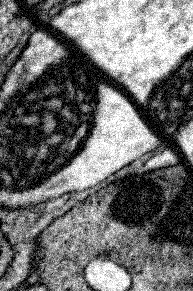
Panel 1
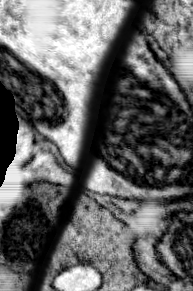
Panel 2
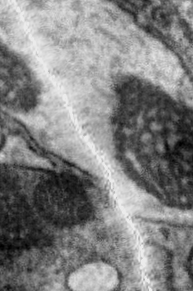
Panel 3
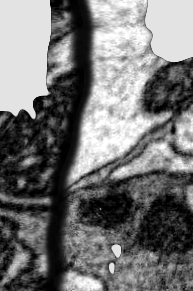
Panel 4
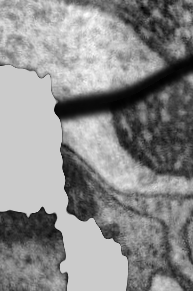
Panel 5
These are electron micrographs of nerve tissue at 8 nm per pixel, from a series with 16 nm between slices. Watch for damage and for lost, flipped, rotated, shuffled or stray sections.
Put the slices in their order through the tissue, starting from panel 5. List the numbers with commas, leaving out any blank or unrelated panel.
5, 3, 1, 2, 4

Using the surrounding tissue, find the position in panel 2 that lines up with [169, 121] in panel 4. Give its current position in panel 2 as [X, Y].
[38, 133]

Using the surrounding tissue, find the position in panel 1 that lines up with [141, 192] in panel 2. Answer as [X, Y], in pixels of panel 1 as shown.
[33, 193]

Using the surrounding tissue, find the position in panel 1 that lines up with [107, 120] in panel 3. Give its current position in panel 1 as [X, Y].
[101, 99]

